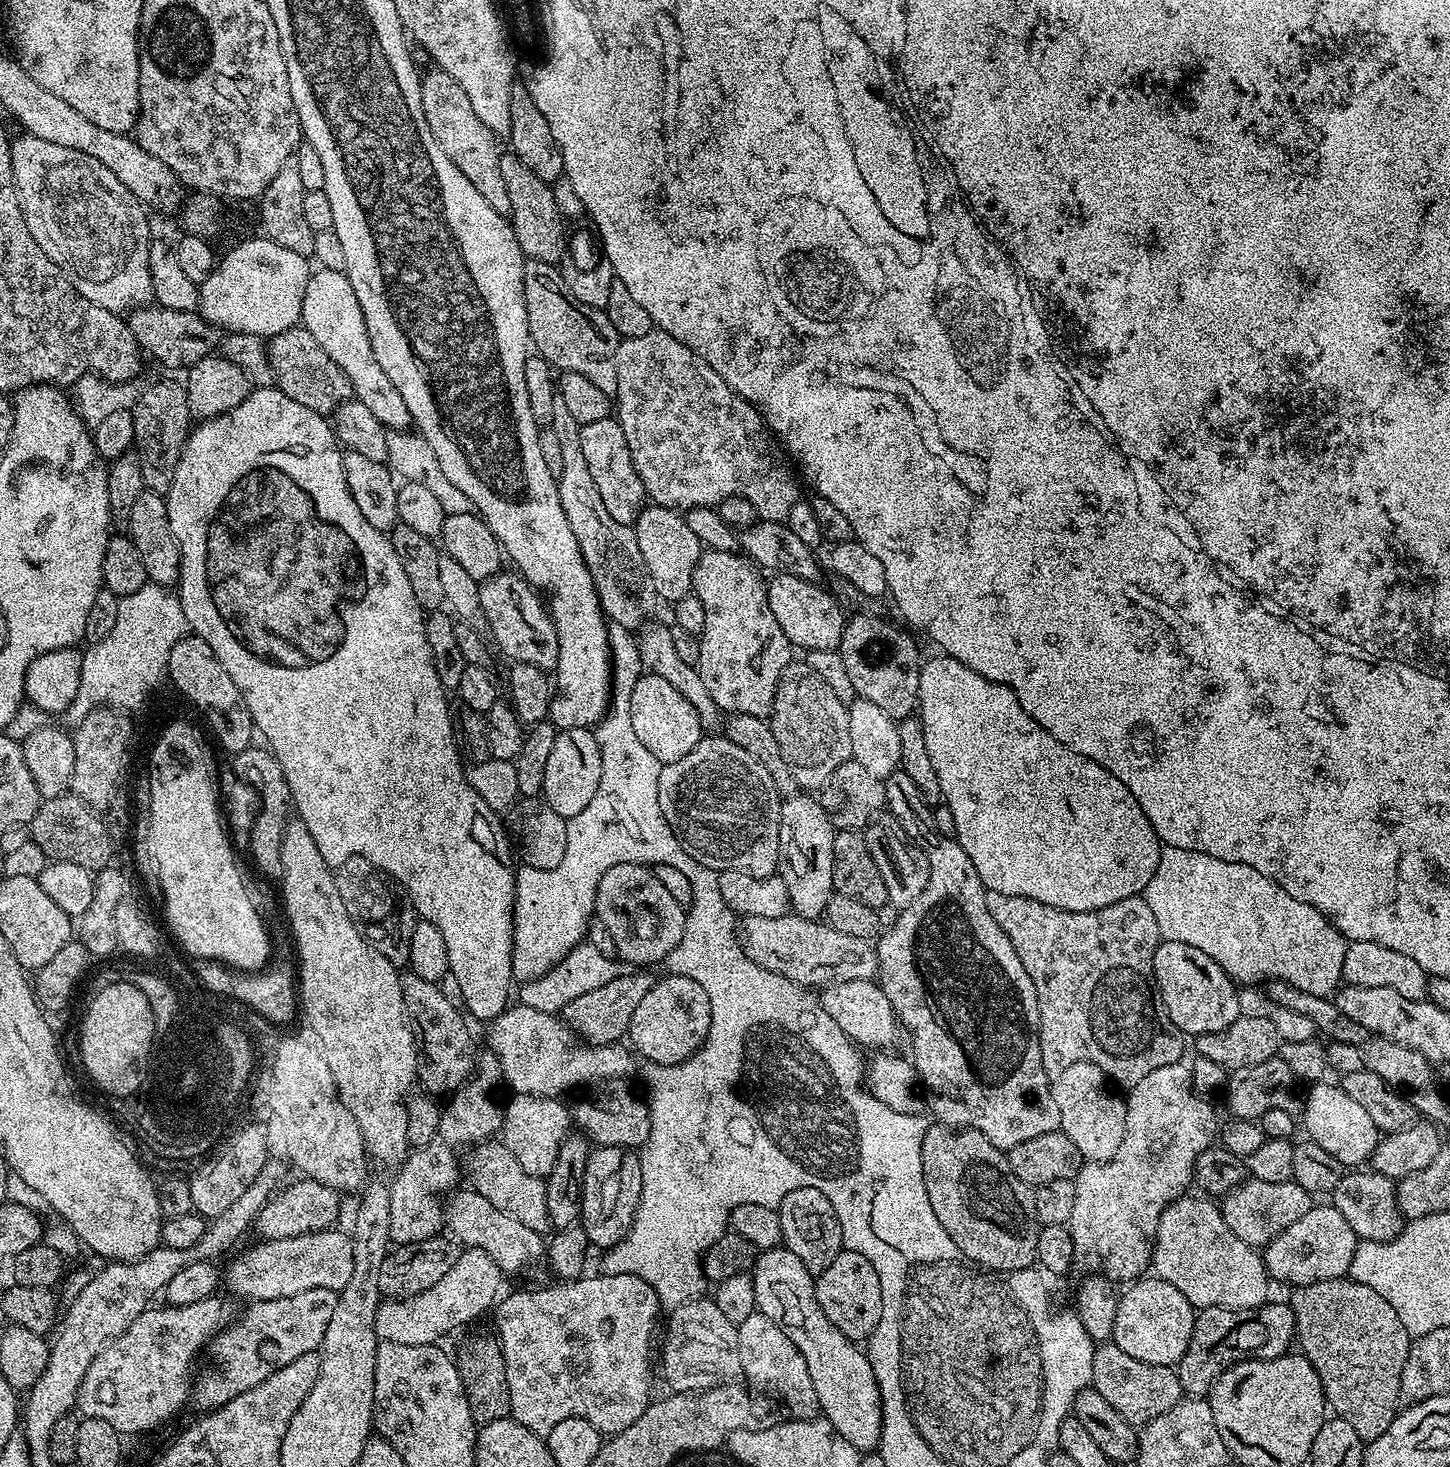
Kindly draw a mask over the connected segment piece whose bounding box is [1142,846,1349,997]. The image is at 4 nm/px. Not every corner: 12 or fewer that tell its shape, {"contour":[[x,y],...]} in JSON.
{"contour":[[1164,846],[1161,940],[1237,982],[1341,987],[1349,941],[1250,866]]}

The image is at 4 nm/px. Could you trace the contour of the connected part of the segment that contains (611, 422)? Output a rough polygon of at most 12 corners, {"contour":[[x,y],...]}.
{"contour":[[619,420],[581,424],[586,470],[614,522],[646,493]]}

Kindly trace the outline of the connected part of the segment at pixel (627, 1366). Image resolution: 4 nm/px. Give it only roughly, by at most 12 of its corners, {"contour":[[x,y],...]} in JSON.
{"contour":[[581,1275],[494,1308],[511,1419],[634,1426],[660,1299]]}

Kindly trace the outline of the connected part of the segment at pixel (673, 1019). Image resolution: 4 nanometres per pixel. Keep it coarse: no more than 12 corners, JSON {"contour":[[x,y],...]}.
{"contour":[[664,974],[627,1039],[649,1064],[681,1064],[704,1044],[710,998]]}

